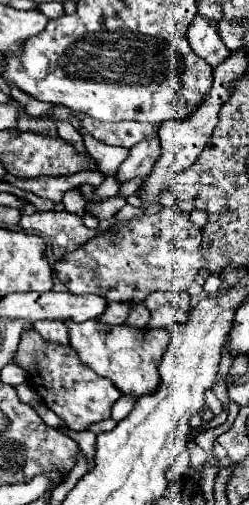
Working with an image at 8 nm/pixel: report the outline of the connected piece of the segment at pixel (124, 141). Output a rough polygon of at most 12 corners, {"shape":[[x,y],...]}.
{"shape":[[81,118],[97,140],[133,148],[159,126],[143,122],[99,122]]}

